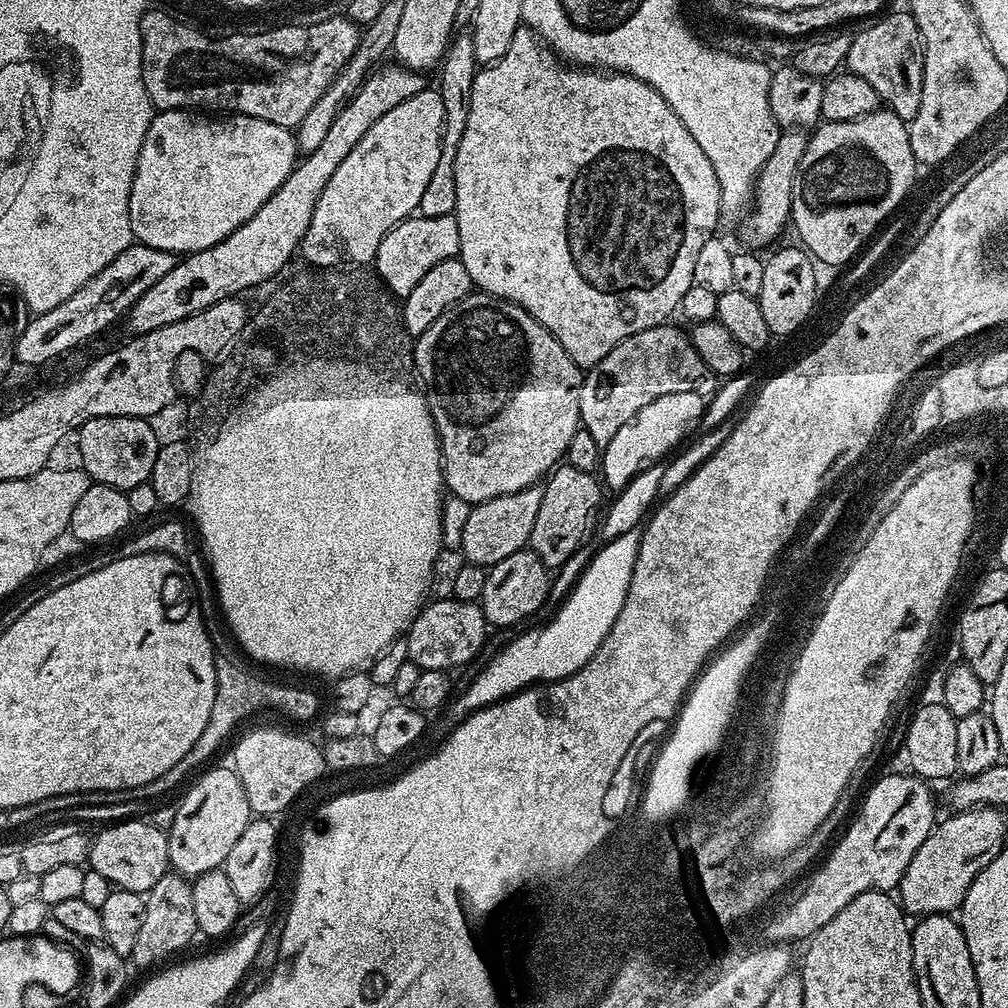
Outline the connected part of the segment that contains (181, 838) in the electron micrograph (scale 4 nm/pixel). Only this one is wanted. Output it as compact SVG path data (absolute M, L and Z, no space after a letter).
M231 767L211 768L178 800L173 825L167 828L168 863L181 876L189 878L221 867L230 850L234 850L234 842L242 838L242 830L254 819L250 802L246 802L246 790L242 790L242 782L235 771Z

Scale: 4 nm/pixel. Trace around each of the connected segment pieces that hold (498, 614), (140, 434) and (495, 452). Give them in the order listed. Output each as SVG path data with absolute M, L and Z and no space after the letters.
M531 547L523 548L488 569L486 590L482 590L478 603L489 625L508 628L545 607L549 585L550 569L544 565L542 558L538 558L538 554L532 552Z
M139 416L90 418L79 428L79 436L79 467L83 468L95 483L129 490L139 483L151 481L154 458L158 458L161 442L155 437L147 419Z
M473 291L465 300L459 300L455 306L447 308L423 334L415 337L414 368L419 379L420 376L424 379L423 387L427 392L428 409L436 427L436 436L440 439L440 459L444 466L447 491L453 496L462 498L467 504L475 506L490 498L498 498L502 494L514 494L518 490L529 488L532 484L540 484L567 457L570 438L574 438L574 434L582 426L580 423L581 368L537 320L530 318L530 314L526 314L526 310L511 304L509 300L499 300L498 297L490 296L486 292Z

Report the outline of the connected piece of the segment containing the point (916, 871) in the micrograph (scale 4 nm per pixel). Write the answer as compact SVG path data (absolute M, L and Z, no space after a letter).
M985 806L941 819L918 848L900 879L898 900L905 913L922 918L957 911L970 883L1005 847L1006 822L1003 816L999 809Z

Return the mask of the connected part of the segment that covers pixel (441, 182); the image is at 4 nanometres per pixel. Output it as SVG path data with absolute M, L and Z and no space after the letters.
M457 31L438 65L438 73L440 72L438 91L444 107L444 141L442 154L438 158L438 167L422 194L422 202L418 209L421 216L450 216L455 213L458 190L454 186L454 158L458 154L458 142L462 142L462 130L466 130L466 114L470 114L470 94L474 91L477 71L478 63L474 56L474 38L471 31Z

